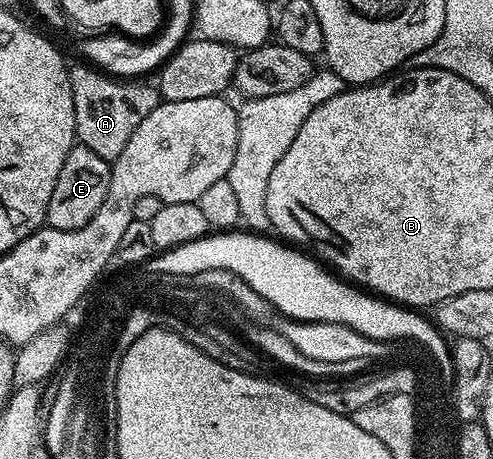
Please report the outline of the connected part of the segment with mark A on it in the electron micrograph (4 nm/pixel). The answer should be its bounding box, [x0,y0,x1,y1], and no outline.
[69,66,160,161]

